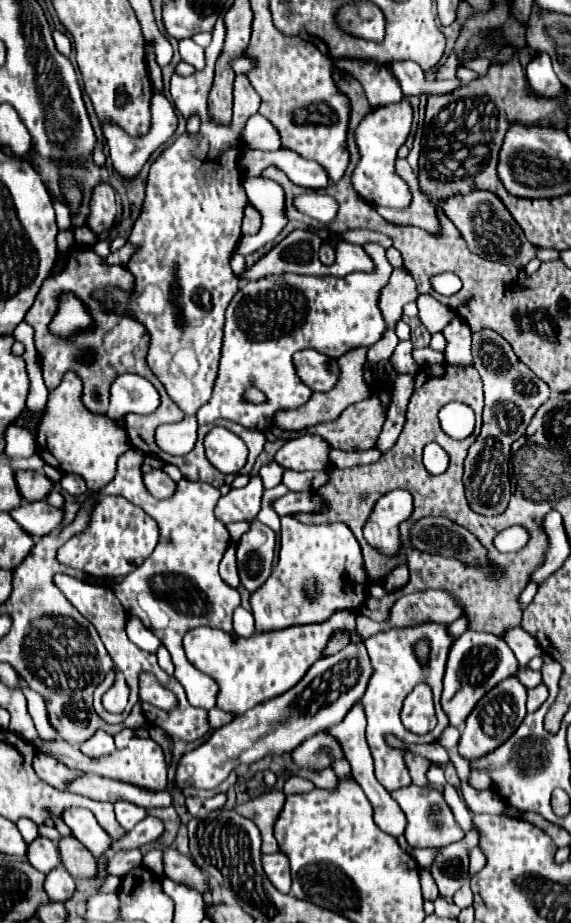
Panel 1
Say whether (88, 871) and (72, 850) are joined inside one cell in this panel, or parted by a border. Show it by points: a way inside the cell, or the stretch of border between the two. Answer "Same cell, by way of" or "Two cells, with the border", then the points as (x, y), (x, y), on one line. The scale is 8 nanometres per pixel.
Same cell, by way of (79, 860)

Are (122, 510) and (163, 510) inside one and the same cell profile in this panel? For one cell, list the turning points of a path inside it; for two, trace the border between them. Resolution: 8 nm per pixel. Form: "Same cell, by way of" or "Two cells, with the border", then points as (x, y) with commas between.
Two cells, with the border (102, 497), (106, 495), (125, 497), (130, 503), (143, 509), (158, 524), (158, 544), (154, 551), (152, 551), (152, 554), (140, 565)

